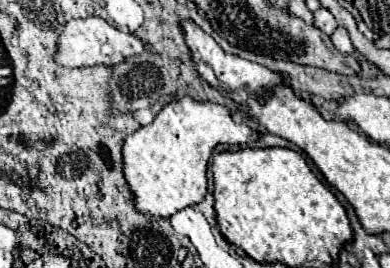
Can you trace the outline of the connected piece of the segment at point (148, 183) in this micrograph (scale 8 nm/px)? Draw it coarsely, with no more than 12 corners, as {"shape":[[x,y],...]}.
{"shape":[[169,102],[123,142],[135,208],[155,218],[207,192],[219,144],[261,138],[217,102]]}

